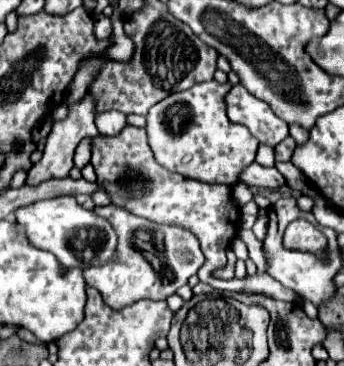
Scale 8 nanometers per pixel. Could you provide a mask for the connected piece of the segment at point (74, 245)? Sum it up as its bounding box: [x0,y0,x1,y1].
[16,197,118,269]

